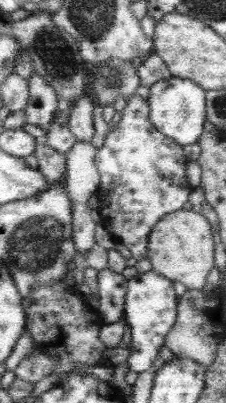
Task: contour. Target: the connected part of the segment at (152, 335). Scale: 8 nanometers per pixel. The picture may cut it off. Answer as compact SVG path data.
M150 271L144 272L144 274L138 273L136 277L127 282L127 294L125 297L123 316L126 318L127 324L129 324L132 336L132 342L129 344L129 347L131 347L130 358L126 361L130 370L140 373L146 371L146 369L150 369L154 360L159 356L160 349L162 346L165 346L166 336L176 322L176 315L177 297L172 281L168 280L168 278L154 271Z

